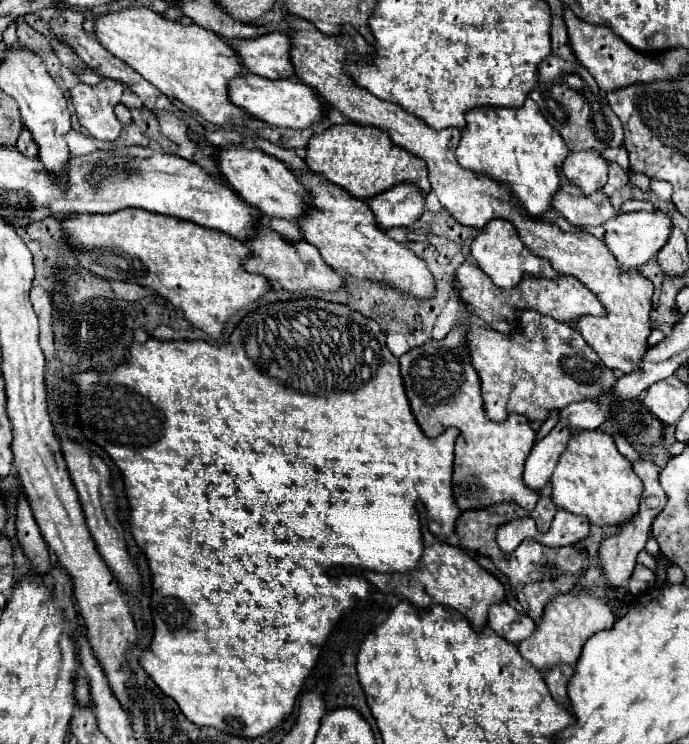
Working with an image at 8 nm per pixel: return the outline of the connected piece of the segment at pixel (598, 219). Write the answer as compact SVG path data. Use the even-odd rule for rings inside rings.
M565 183L553 197L553 207L573 225L603 225L607 219L615 217L609 197L603 191L593 195L581 195L579 187Z

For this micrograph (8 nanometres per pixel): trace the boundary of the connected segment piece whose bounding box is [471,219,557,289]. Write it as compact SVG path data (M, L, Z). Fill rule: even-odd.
M493 219L489 221L473 239L471 243L471 255L475 257L477 265L493 279L493 283L501 289L513 289L521 283L523 275L529 273L533 277L545 277L545 279L555 279L557 271L547 263L547 259L541 259L533 255L519 239L515 227L505 221L505 219Z

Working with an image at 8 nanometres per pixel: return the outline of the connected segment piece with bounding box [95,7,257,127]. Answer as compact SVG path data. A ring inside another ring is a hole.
M137 7L101 15L95 23L95 33L111 55L133 67L161 93L181 101L205 121L213 125L233 123L245 127L257 121L229 99L231 79L243 77L249 71L243 67L241 59L237 59L237 51L233 51L233 47L215 31L195 23L181 27L147 7Z

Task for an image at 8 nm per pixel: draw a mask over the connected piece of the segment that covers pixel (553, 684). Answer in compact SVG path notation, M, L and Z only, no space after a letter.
M559 665L559 667L549 669L545 675L545 683L549 687L551 697L567 709L571 709L571 701L567 695L567 683L573 677L573 673L575 673L575 669L571 665Z

